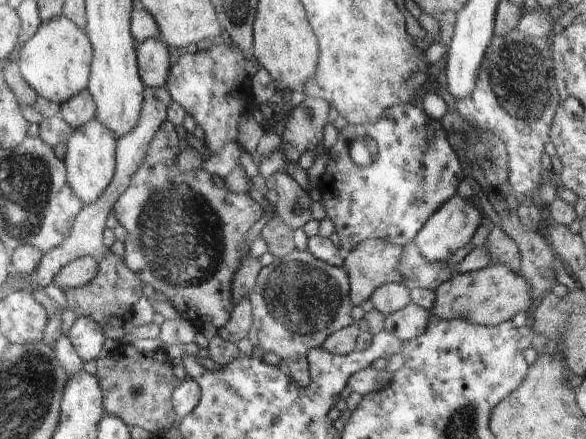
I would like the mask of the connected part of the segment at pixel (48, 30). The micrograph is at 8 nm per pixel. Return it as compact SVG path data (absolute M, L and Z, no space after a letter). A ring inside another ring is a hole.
M66 16L42 21L37 32L21 46L18 65L21 76L39 97L65 102L88 88L93 47L87 34Z

